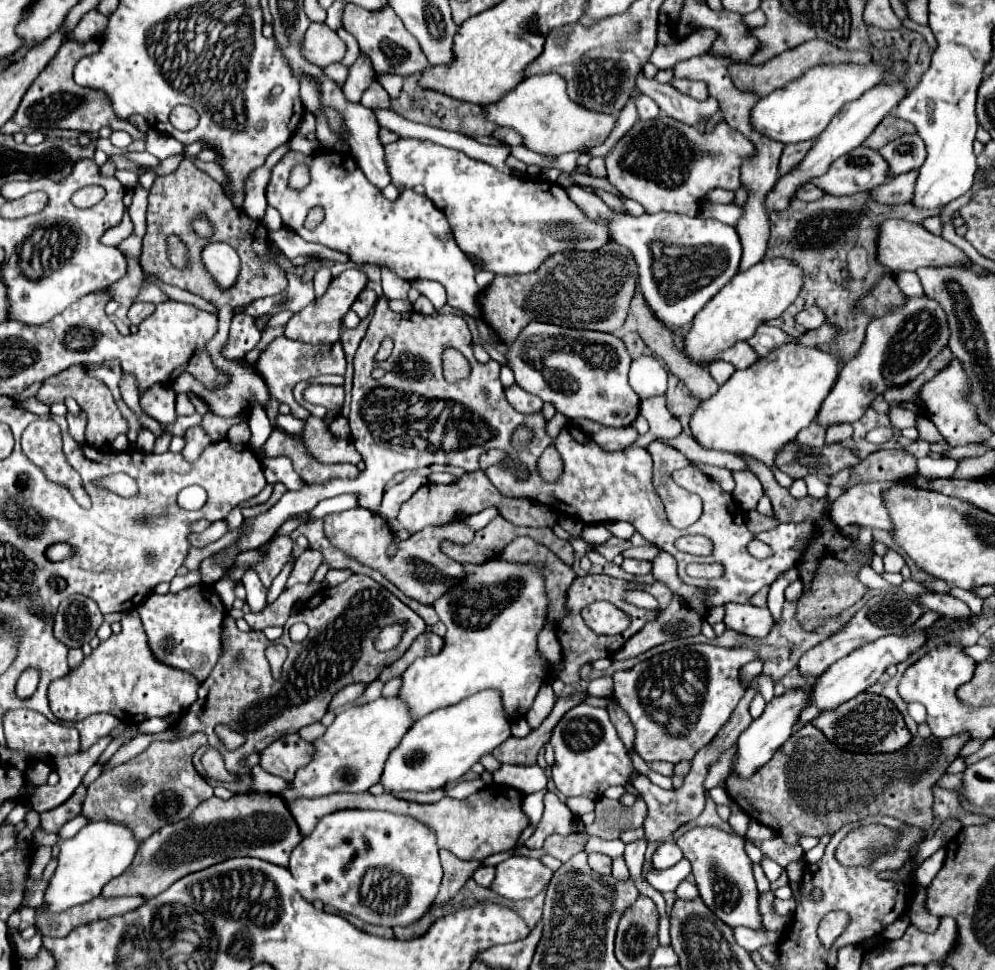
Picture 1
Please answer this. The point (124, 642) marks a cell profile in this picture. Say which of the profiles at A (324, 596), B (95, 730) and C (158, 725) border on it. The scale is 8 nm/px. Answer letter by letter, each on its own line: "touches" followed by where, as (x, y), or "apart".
A: touches (192, 702)
B: touches (99, 713)
C: touches (152, 717)

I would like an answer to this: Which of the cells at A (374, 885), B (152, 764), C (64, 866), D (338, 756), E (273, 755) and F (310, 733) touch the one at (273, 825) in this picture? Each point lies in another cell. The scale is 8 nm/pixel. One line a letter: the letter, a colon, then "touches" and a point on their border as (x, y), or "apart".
A: touches (292, 851)
B: touches (177, 821)
C: touches (123, 871)
D: touches (283, 799)
E: apart
F: apart

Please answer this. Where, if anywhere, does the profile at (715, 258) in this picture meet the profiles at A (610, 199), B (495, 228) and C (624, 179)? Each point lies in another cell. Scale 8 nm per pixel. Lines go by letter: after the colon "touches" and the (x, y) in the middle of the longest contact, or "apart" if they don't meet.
A: touches (608, 205)
B: touches (587, 216)
C: touches (673, 212)

